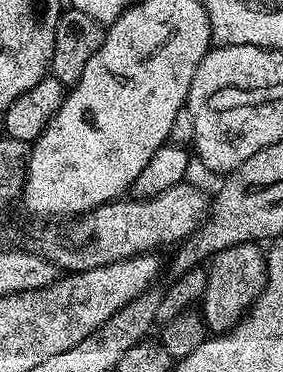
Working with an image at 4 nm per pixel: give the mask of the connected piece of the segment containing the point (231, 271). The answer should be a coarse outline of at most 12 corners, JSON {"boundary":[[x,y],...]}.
{"boundary":[[256,242],[206,266],[203,322],[230,333],[261,295],[267,259]]}

